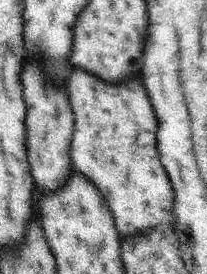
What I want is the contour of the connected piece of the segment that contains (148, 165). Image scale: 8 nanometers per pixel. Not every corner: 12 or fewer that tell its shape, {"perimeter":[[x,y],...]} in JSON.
{"perimeter":[[76,68],[74,170],[122,236],[172,224],[158,118],[138,76]]}

